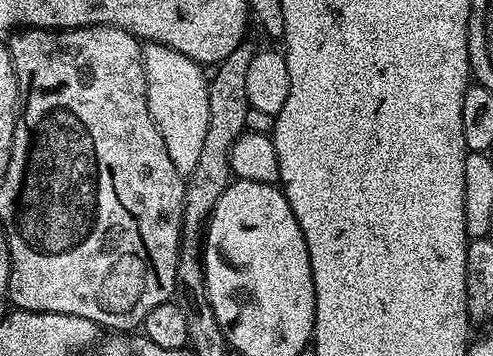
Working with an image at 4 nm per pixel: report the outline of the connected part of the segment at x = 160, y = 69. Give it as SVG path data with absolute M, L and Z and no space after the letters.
M160 42L143 46L143 71L147 81L149 112L165 140L169 160L179 174L191 174L204 147L205 132L209 125L208 79L203 78L204 67L189 56Z

